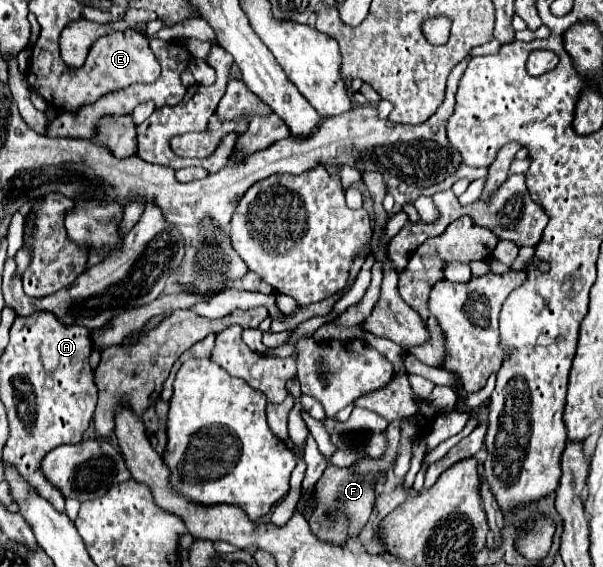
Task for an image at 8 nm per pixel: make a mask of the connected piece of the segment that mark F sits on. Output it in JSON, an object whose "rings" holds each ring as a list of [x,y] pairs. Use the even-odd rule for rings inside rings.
{"rings":[[[393,420],[389,424],[389,428],[385,430],[385,434],[389,438],[389,448],[387,448],[387,454],[381,460],[367,458],[353,468],[337,468],[333,464],[329,464],[325,468],[321,480],[315,486],[315,510],[309,518],[311,532],[319,540],[343,544],[349,536],[357,536],[363,530],[363,526],[369,520],[373,502],[377,498],[375,496],[375,486],[385,482],[385,476],[393,468],[393,462],[397,458],[397,446],[399,446],[399,436],[401,436],[399,424],[401,424],[401,420]],[[325,512],[331,512],[331,516],[327,516]],[[331,518],[335,518],[335,520],[331,520]]]}

